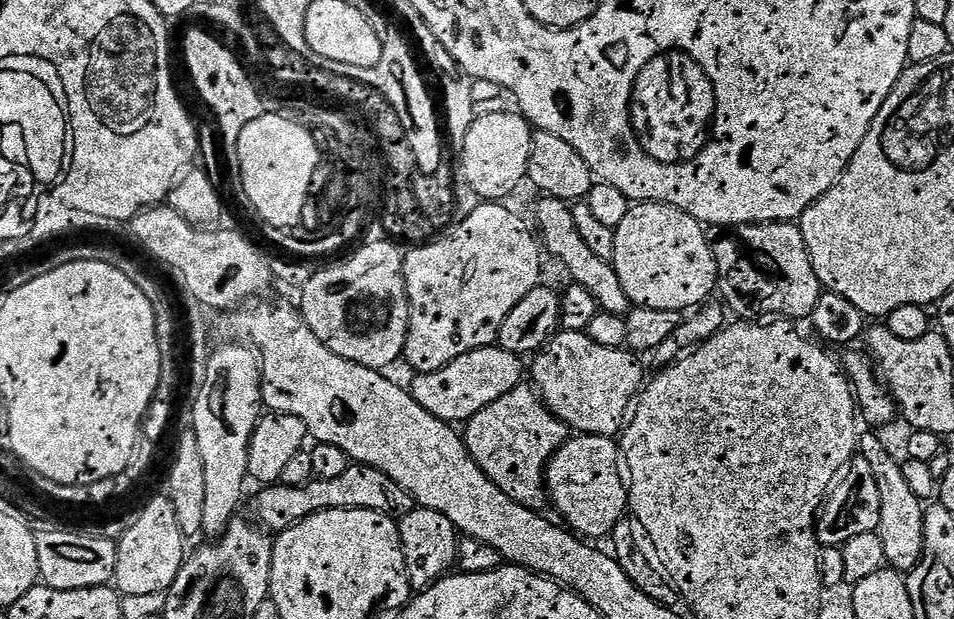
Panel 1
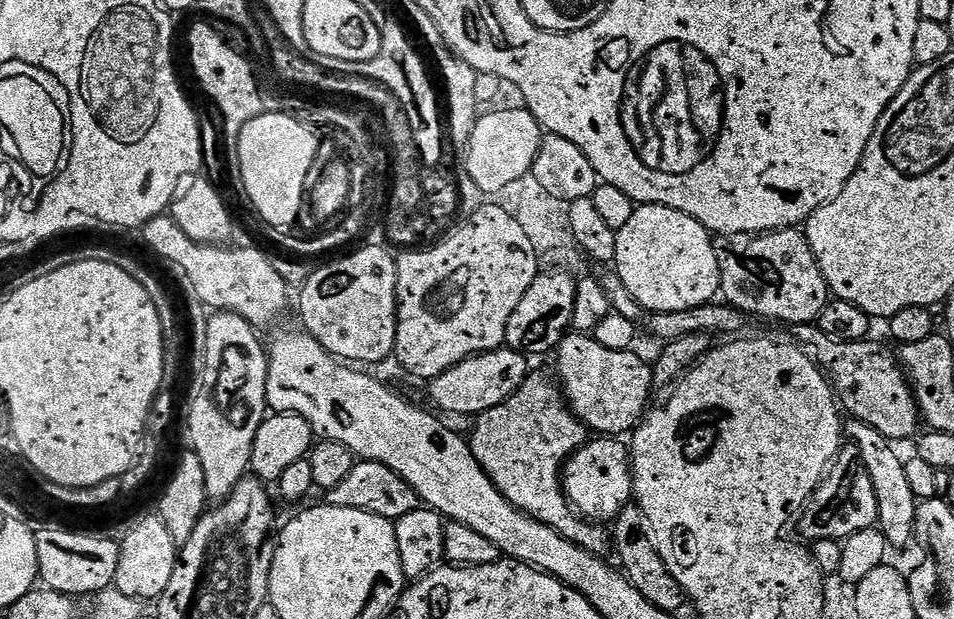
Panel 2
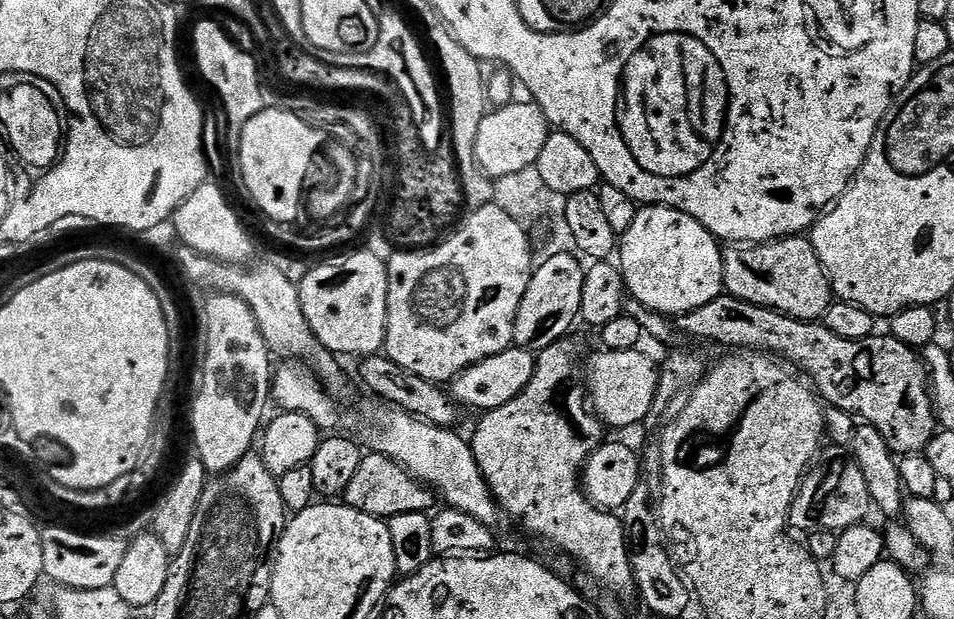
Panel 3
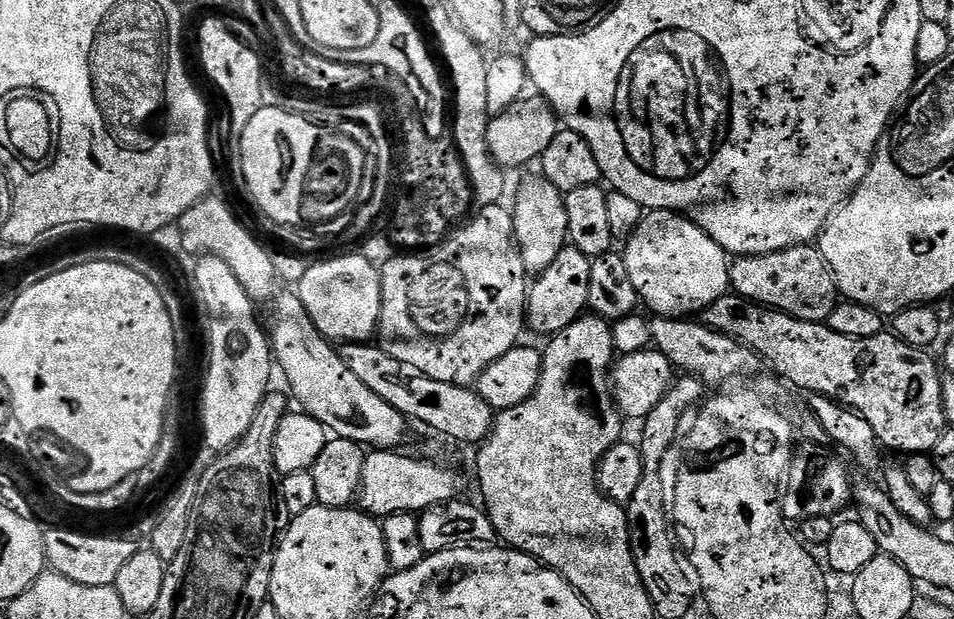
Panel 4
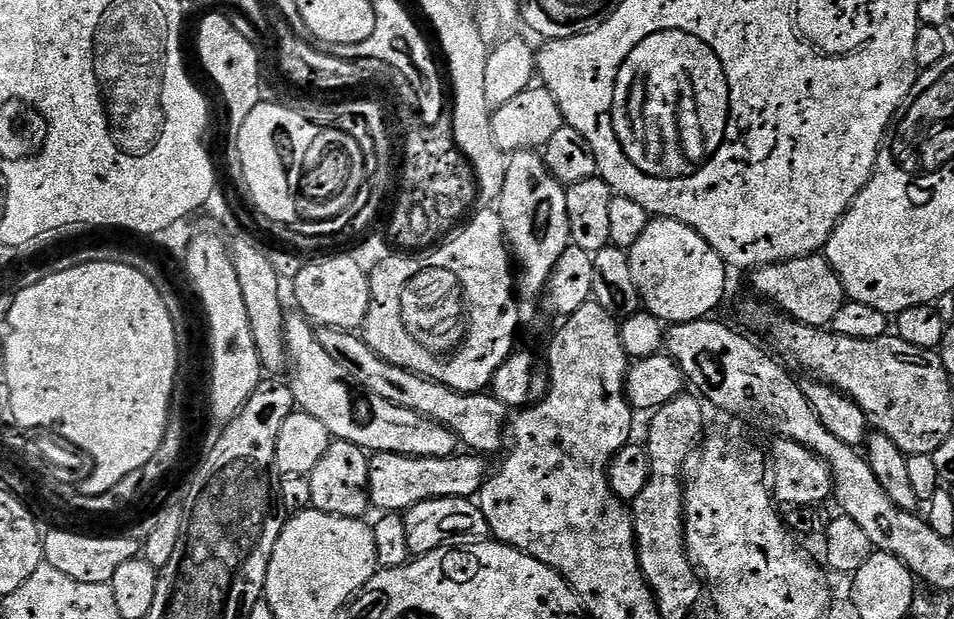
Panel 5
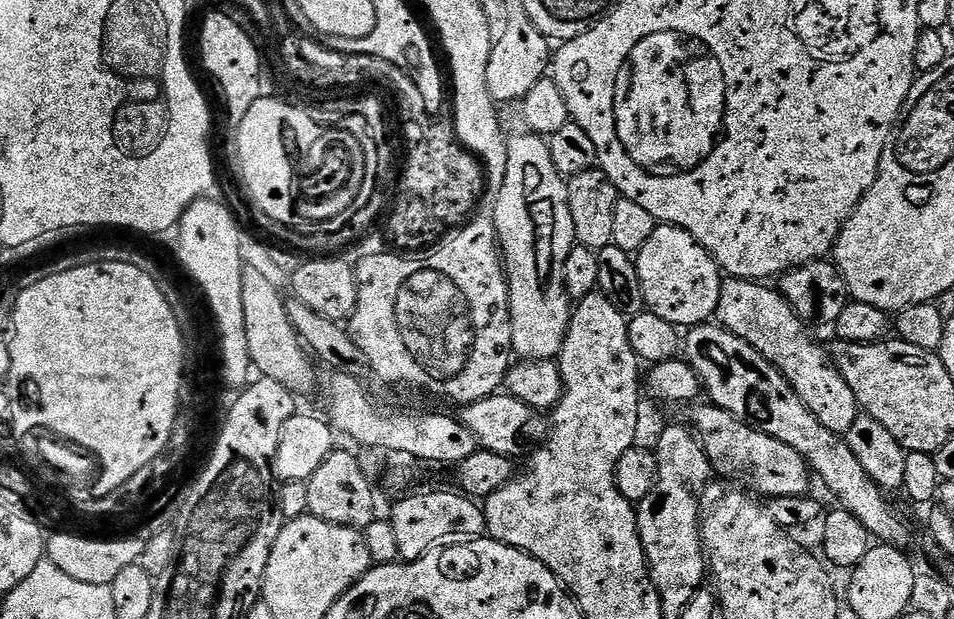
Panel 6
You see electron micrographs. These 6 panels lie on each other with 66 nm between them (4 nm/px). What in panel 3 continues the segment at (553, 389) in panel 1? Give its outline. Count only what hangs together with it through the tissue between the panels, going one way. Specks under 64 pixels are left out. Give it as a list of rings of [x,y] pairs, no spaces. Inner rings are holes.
[[[599,350],[586,364],[586,391],[590,407],[609,429],[632,428],[645,423],[654,406],[656,392],[660,388],[660,370],[657,361],[652,361],[641,350],[609,352]]]

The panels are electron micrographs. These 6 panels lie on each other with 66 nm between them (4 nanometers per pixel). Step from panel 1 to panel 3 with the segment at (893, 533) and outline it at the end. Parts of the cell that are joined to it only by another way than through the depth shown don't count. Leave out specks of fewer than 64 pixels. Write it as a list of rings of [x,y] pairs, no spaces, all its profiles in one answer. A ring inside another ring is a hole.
[[[832,410],[827,413],[826,428],[830,436],[832,432],[831,443],[836,446],[843,446],[858,462],[858,466],[862,470],[862,478],[866,478],[870,498],[878,512],[880,508],[882,515],[892,516],[888,518],[899,517],[904,510],[906,493],[904,483],[900,477],[900,466],[897,457],[892,449],[888,447],[884,436],[872,425],[863,422],[857,423],[847,412],[839,410]],[[856,424],[858,425],[857,428]]]

